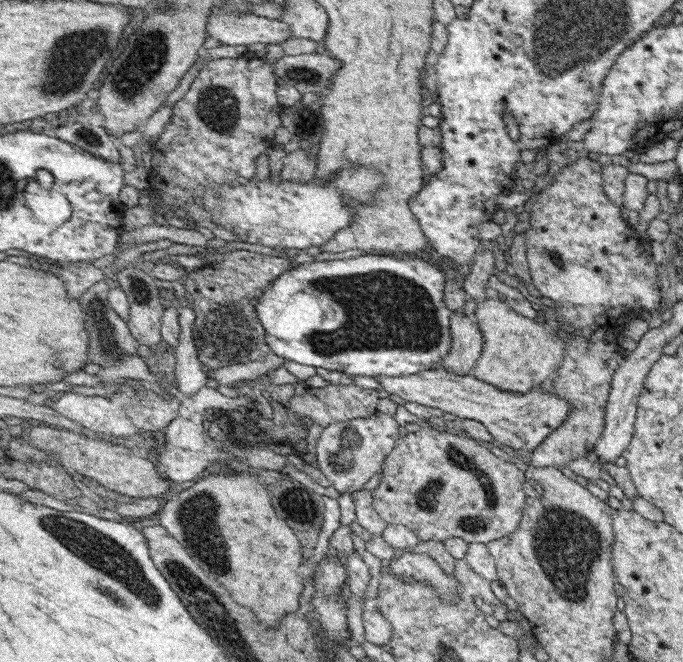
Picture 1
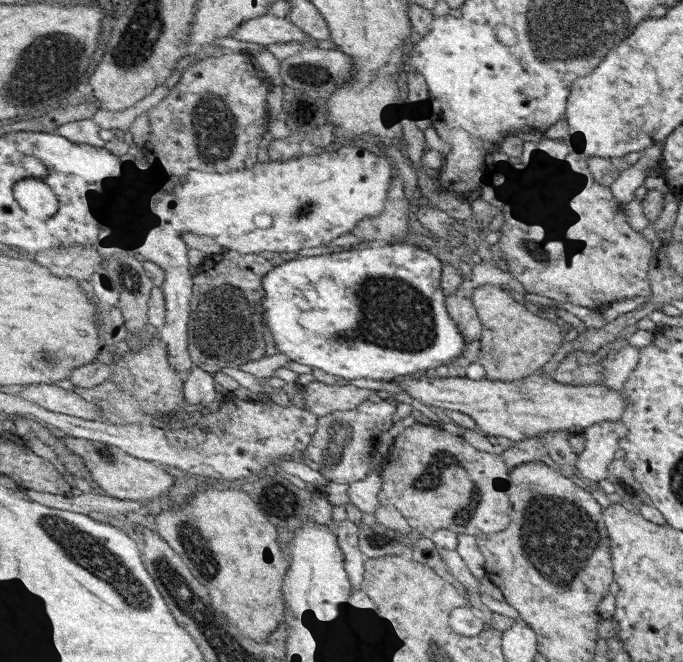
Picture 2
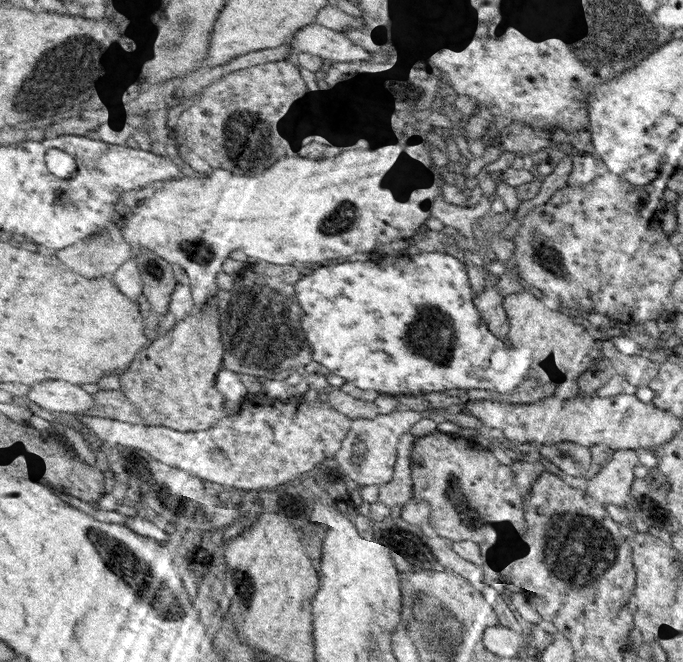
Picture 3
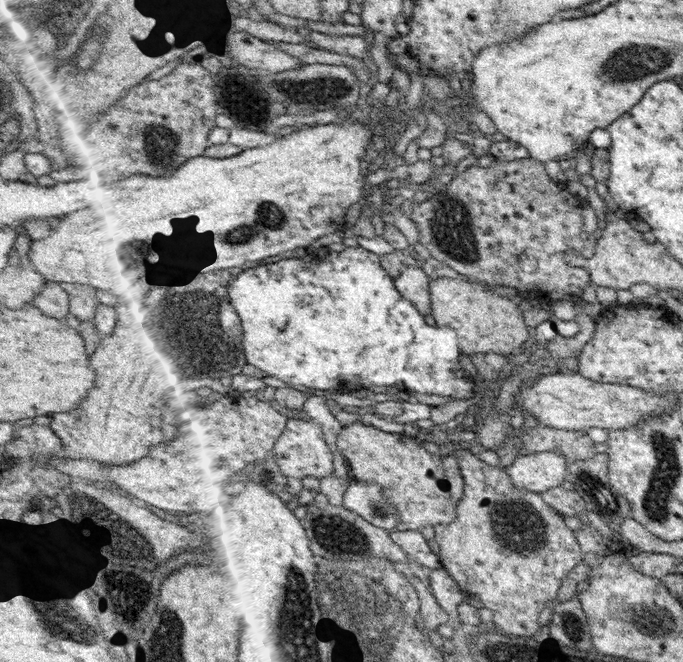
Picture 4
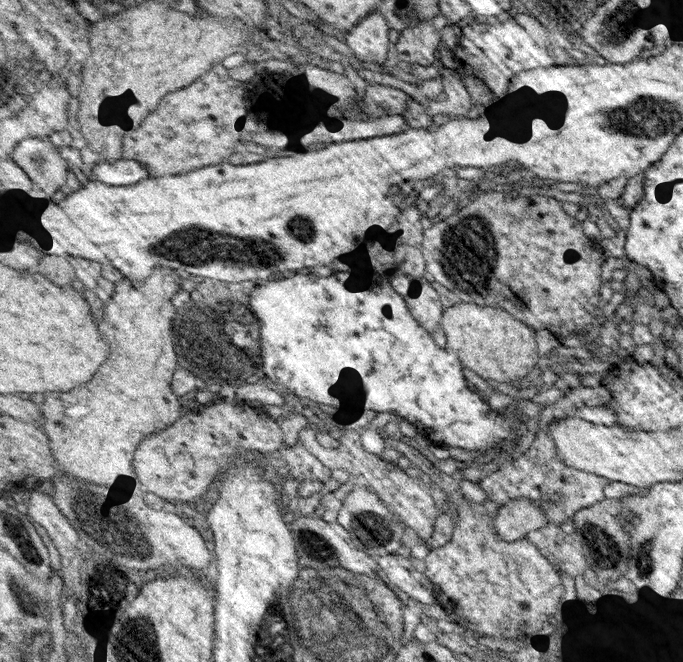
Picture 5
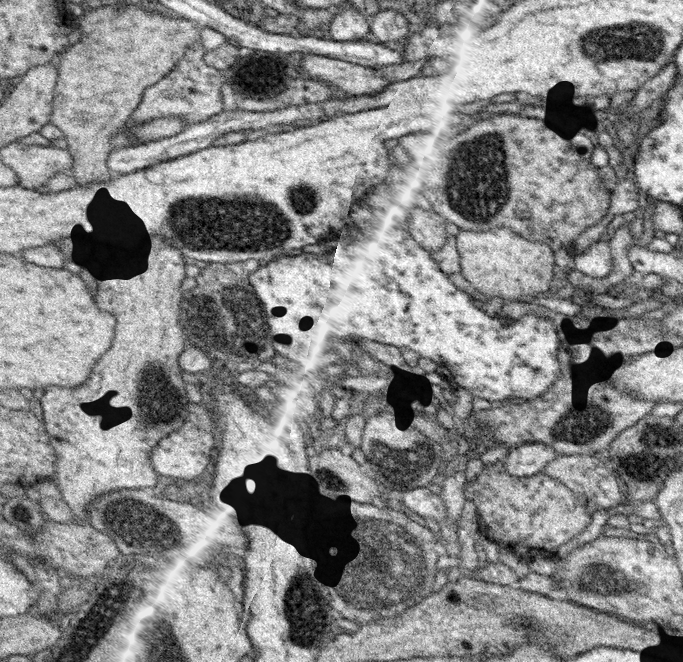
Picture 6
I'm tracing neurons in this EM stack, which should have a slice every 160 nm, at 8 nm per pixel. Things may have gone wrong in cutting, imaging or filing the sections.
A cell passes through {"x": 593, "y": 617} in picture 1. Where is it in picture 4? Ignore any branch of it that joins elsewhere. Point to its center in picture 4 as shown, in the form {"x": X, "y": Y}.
{"x": 508, "y": 548}

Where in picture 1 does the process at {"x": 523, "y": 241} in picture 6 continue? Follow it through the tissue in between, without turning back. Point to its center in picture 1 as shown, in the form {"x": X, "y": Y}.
{"x": 519, "y": 354}

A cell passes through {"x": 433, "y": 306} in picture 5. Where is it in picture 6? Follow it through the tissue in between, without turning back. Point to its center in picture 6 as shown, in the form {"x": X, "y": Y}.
{"x": 429, "y": 229}

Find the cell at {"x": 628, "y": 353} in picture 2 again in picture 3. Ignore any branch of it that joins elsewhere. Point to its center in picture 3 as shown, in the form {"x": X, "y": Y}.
{"x": 638, "y": 370}

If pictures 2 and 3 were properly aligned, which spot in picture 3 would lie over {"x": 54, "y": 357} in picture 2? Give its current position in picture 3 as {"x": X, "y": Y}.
{"x": 88, "y": 362}

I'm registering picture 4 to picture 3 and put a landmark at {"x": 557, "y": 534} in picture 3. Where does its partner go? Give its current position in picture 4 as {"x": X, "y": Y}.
{"x": 504, "y": 523}

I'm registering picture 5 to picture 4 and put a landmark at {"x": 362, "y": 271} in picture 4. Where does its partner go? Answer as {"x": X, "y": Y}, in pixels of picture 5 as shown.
{"x": 385, "y": 299}

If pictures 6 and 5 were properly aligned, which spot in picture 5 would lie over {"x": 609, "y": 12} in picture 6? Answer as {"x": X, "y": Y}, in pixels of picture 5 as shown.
{"x": 602, "y": 84}

